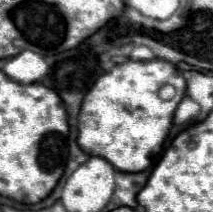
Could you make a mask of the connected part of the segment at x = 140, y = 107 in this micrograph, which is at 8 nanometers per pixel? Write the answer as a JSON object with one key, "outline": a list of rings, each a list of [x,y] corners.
{"outline":[[[166,59],[150,61],[124,61],[114,65],[108,73],[102,73],[96,83],[88,89],[80,115],[78,115],[78,145],[88,153],[100,153],[106,161],[112,161],[118,171],[138,173],[152,165],[152,159],[162,151],[162,143],[168,137],[174,111],[186,95],[186,81],[182,73]]]}

